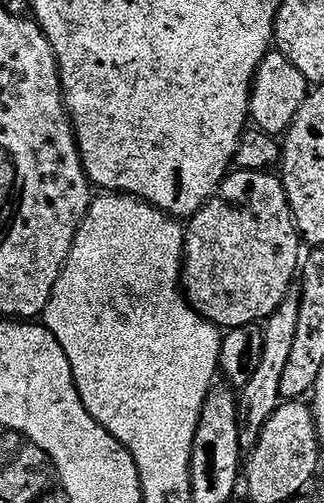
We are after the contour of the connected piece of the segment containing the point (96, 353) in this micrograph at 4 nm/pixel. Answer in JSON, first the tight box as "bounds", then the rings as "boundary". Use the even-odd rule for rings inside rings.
{"bounds":[41,200,223,470],"boundary":[[[105,200],[95,206],[90,220],[87,220],[86,228],[74,233],[67,258],[64,260],[62,268],[59,269],[59,277],[55,279],[50,298],[47,299],[47,306],[41,313],[42,323],[54,337],[55,343],[61,346],[68,362],[71,363],[72,385],[79,394],[79,400],[83,404],[84,410],[109,435],[131,451],[128,452],[130,459],[134,460],[136,465],[143,470],[155,468],[158,464],[173,459],[175,447],[185,448],[185,450],[192,447],[195,429],[205,408],[203,399],[207,396],[209,382],[214,378],[215,372],[217,376],[220,371],[219,355],[223,345],[220,329],[210,319],[185,308],[185,304],[181,302],[181,298],[177,294],[177,291],[183,287],[183,281],[181,281],[183,261],[184,244],[179,241],[179,230],[175,228],[175,225],[164,223],[159,215],[148,211],[148,208],[139,207],[139,204],[131,203],[130,200]]]}

